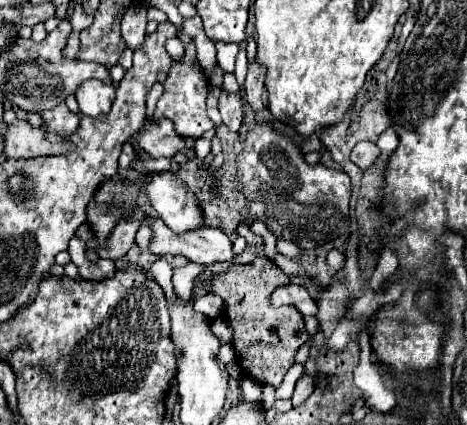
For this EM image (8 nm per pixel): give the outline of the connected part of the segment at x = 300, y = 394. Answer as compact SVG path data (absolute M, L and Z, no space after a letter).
M301 375L301 379L297 381L297 385L295 385L295 393L293 393L293 407L297 407L297 405L301 405L301 401L305 401L309 395L311 395L311 391L313 391L313 385L315 385L315 381L311 379L311 375Z

